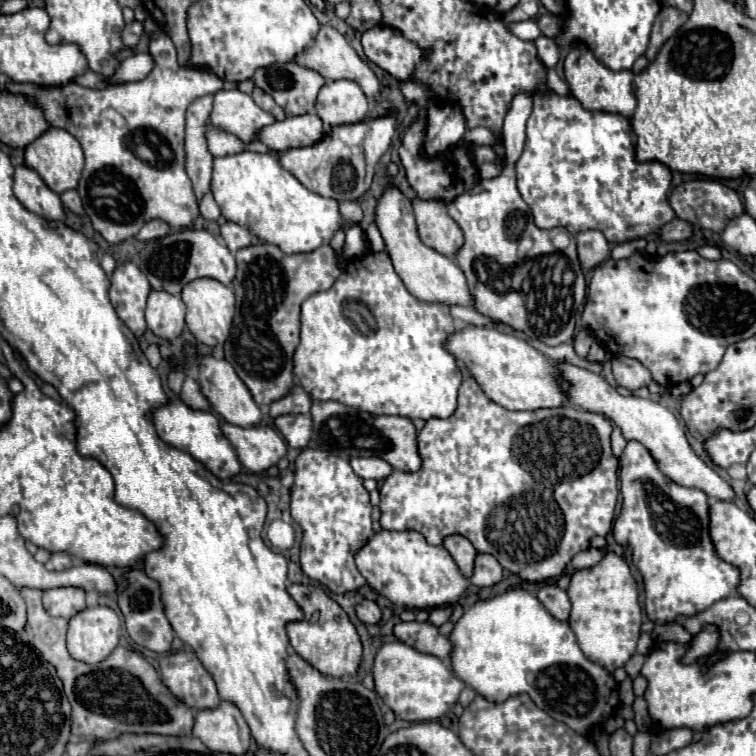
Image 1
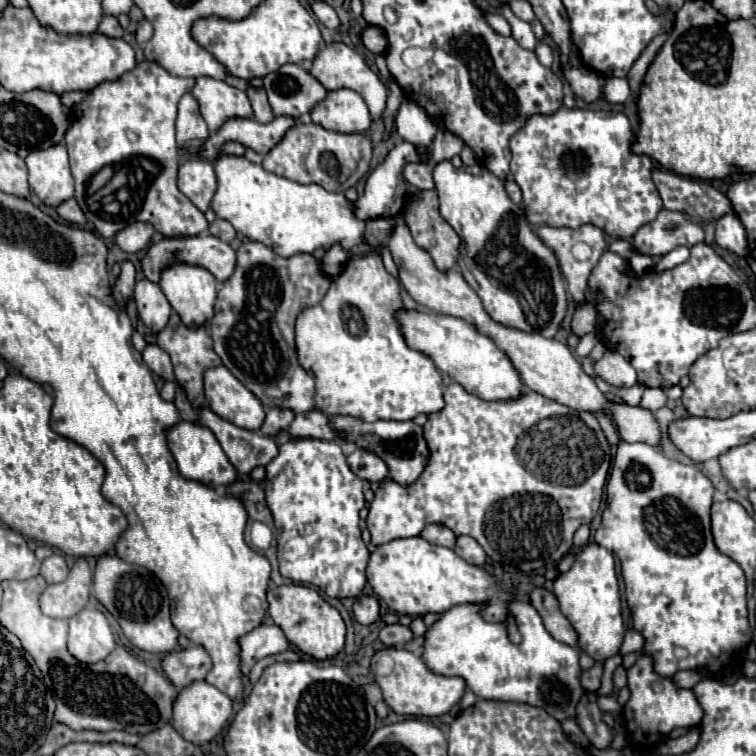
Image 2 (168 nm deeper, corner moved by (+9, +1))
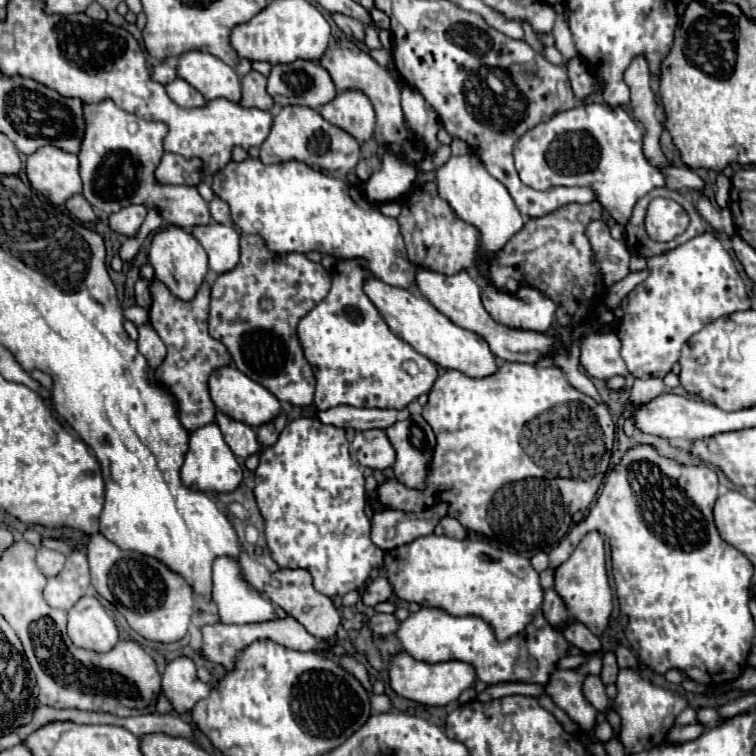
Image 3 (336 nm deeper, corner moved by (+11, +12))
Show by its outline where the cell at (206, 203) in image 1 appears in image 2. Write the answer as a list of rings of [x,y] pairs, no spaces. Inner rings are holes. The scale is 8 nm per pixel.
[[[183,159],[179,163],[177,185],[199,211],[207,211],[217,189],[217,175],[213,171],[213,165],[207,161]]]

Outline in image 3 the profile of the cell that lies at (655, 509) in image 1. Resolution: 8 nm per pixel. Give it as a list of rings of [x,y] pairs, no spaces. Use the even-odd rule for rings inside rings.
[[[637,444],[629,448],[621,462],[609,472],[587,518],[575,524],[549,554],[549,568],[555,570],[569,558],[587,532],[597,530],[607,536],[617,598],[621,610],[629,616],[629,626],[625,628],[629,644],[657,674],[677,668],[701,684],[723,684],[739,678],[755,636],[753,616],[747,606],[753,564],[745,554],[727,544],[715,528],[713,504],[717,486],[717,474],[709,466],[685,466],[661,456],[651,444]]]

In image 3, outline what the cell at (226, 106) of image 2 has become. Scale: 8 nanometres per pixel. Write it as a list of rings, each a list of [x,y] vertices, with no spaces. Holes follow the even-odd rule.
[[[185,52],[185,54],[181,54],[177,74],[185,82],[193,84],[193,88],[197,88],[205,96],[205,102],[211,102],[215,98],[227,98],[231,102],[241,100],[241,80],[239,80],[239,76],[235,74],[235,70],[231,66],[223,64],[221,60],[217,60],[211,54],[205,54],[205,52]]]

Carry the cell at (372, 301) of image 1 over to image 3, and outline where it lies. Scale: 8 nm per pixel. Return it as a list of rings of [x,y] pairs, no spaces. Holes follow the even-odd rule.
[[[339,260],[339,272],[333,276],[333,286],[325,300],[321,300],[313,310],[309,310],[297,326],[297,334],[305,352],[307,362],[311,364],[317,390],[315,390],[315,406],[319,410],[327,410],[339,404],[349,404],[355,408],[395,408],[403,410],[421,394],[429,394],[433,382],[437,380],[437,364],[417,350],[413,350],[407,342],[397,338],[389,326],[385,324],[383,316],[369,300],[363,290],[363,284],[373,274],[365,268],[363,260]]]

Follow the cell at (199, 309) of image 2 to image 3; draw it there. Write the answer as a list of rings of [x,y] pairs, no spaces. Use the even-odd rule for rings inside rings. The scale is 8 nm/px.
[[[171,226],[153,238],[149,250],[149,264],[155,270],[155,278],[161,280],[179,300],[193,300],[193,296],[197,294],[209,272],[209,260],[205,248],[189,232],[177,226]]]

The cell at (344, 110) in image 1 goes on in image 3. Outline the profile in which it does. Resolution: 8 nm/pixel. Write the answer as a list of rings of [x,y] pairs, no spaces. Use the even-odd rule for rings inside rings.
[[[357,90],[337,92],[337,96],[329,104],[321,106],[319,112],[325,120],[343,128],[359,142],[369,140],[373,134],[375,112],[369,98],[363,92]]]

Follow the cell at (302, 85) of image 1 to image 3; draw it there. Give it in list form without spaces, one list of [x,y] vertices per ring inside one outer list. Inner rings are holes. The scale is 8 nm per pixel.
[[[295,60],[289,64],[275,64],[271,68],[271,74],[267,78],[267,92],[279,106],[309,106],[313,110],[319,110],[319,106],[331,102],[337,94],[337,88],[329,76],[329,72],[319,64],[311,60]]]

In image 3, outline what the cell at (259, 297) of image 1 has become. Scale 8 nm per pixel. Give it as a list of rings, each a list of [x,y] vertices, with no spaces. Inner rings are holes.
[[[245,234],[241,236],[241,262],[233,270],[221,274],[211,288],[209,334],[225,344],[237,370],[265,384],[277,400],[293,406],[311,406],[315,376],[303,356],[297,338],[297,322],[327,296],[329,288],[331,274],[323,264],[293,252],[289,266],[285,254],[271,252],[261,236]],[[235,316],[255,316],[255,320]]]

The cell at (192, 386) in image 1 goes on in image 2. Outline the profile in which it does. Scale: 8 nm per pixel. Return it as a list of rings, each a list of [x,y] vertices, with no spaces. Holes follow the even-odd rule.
[[[183,389],[177,391],[175,407],[179,409],[179,415],[181,415],[183,421],[191,421],[191,423],[205,425],[205,427],[209,427],[209,429],[215,433],[215,437],[217,437],[217,441],[221,443],[225,455],[229,457],[229,461],[233,463],[233,467],[235,467],[239,473],[251,473],[257,465],[267,465],[267,463],[277,455],[277,445],[275,445],[275,441],[273,441],[271,437],[265,437],[265,435],[261,435],[261,433],[257,433],[257,431],[241,429],[241,427],[237,427],[237,425],[233,425],[233,423],[221,419],[219,415],[215,415],[215,413],[213,413],[211,409],[207,409],[207,407],[205,407],[205,409],[193,409],[191,403],[187,401]]]

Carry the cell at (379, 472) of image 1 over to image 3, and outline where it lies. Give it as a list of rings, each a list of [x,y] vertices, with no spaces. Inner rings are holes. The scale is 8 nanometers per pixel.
[[[383,430],[357,432],[351,440],[351,450],[361,466],[385,470],[395,462],[395,450]]]

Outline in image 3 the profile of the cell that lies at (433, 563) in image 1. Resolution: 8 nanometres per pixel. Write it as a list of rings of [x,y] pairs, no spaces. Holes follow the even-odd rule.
[[[437,534],[421,536],[409,544],[385,552],[383,574],[389,584],[393,584],[393,592],[397,598],[417,602],[421,606],[437,606],[453,616],[481,616],[487,624],[491,624],[497,640],[509,640],[511,636],[525,630],[543,602],[539,574],[533,570],[531,562],[517,554],[503,552],[499,546],[493,546],[485,540],[453,540]]]

